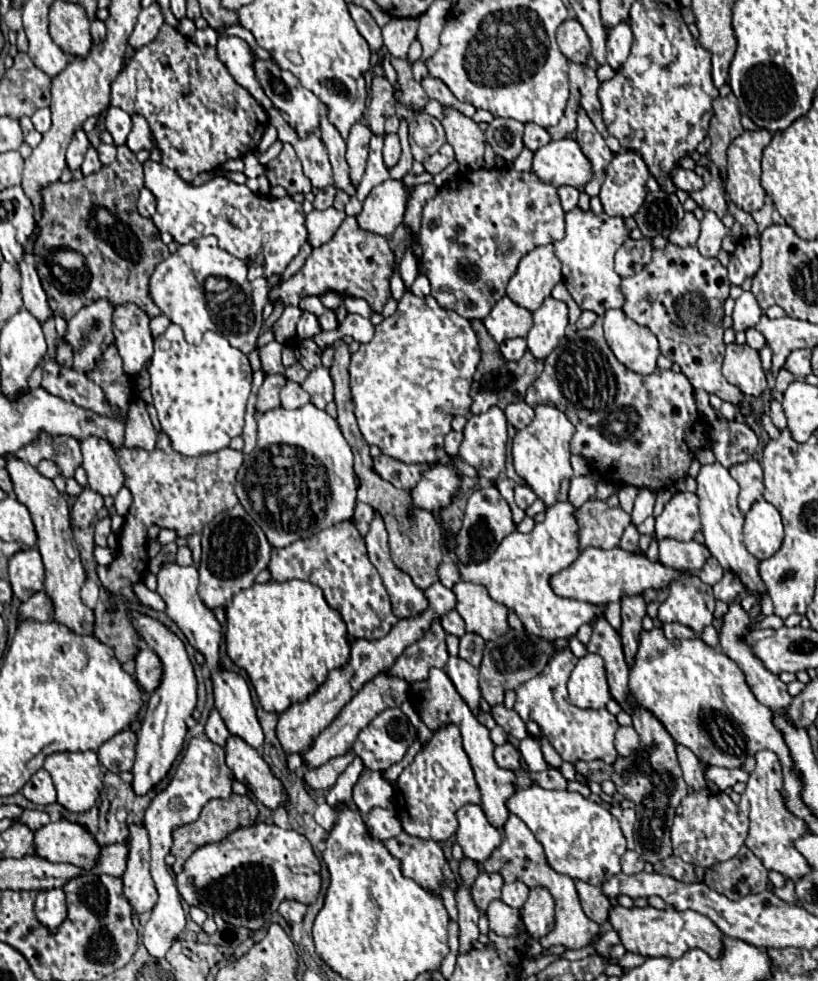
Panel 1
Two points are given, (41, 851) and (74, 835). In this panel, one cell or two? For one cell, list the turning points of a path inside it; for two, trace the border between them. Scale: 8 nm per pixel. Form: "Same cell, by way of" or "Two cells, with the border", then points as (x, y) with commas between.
Same cell, by way of (56, 833), (62, 828)

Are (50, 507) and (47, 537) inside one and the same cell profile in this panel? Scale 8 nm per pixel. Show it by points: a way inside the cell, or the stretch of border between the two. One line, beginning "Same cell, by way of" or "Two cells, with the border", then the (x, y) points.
Same cell, by way of (48, 524)

